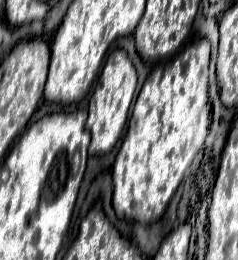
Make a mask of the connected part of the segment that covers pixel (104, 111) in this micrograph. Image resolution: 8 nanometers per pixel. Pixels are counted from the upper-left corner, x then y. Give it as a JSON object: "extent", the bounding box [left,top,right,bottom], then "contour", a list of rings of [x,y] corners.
{"extent":[88,50,138,156],"contour":[[[114,50],[106,58],[106,64],[96,82],[94,94],[90,98],[90,116],[88,116],[88,128],[92,134],[92,142],[88,148],[90,154],[102,156],[102,154],[108,154],[116,146],[116,142],[124,130],[124,124],[128,120],[128,110],[130,110],[130,104],[132,104],[132,98],[136,92],[136,80],[138,80],[138,76],[136,76],[134,64],[130,62],[128,54],[124,50]]]}

